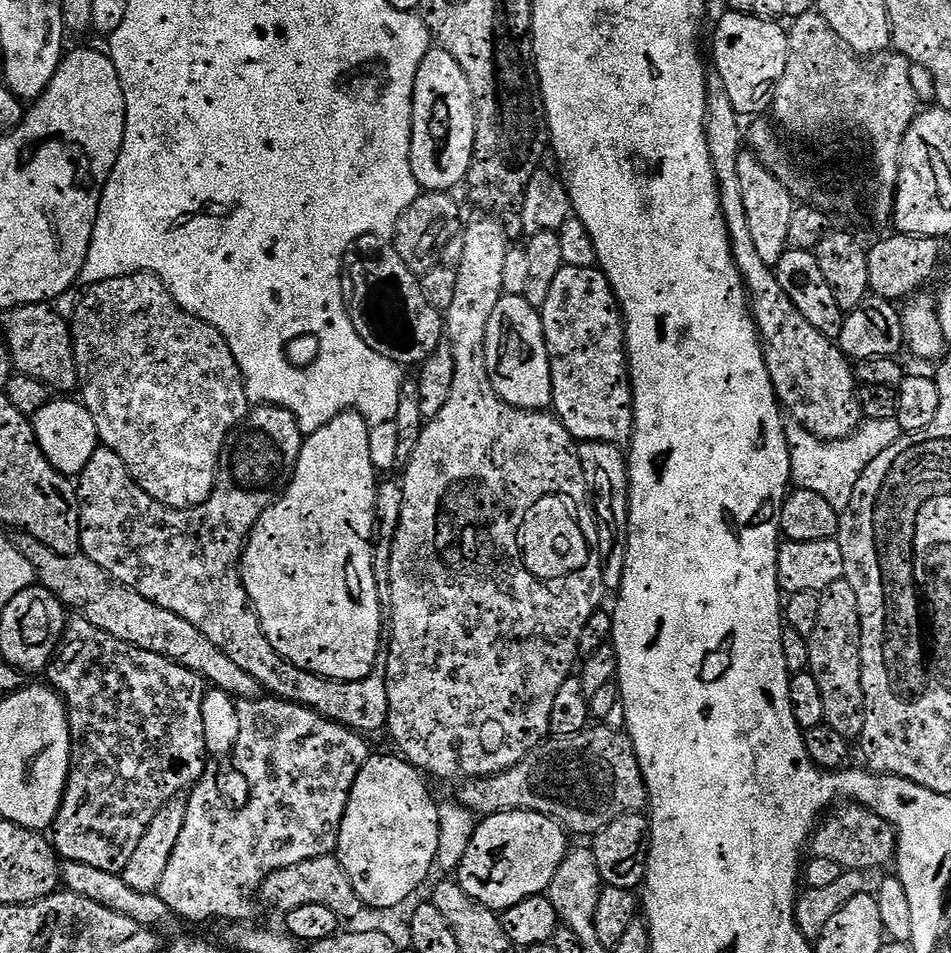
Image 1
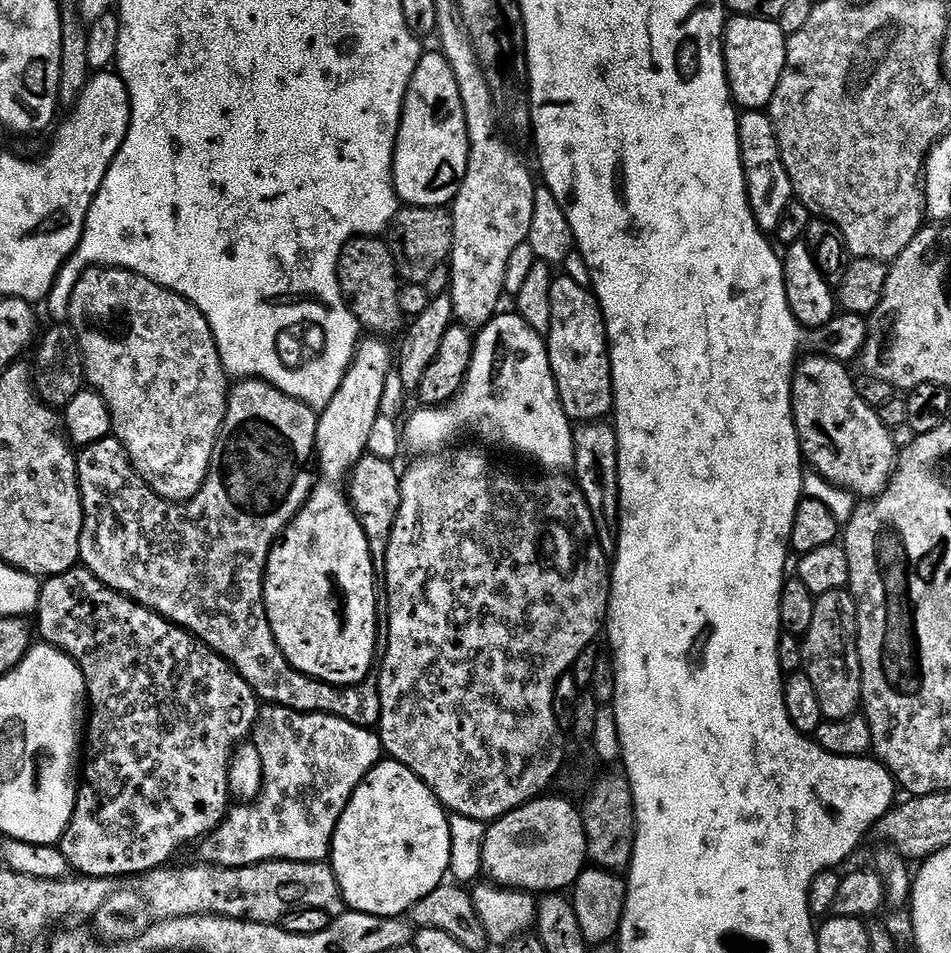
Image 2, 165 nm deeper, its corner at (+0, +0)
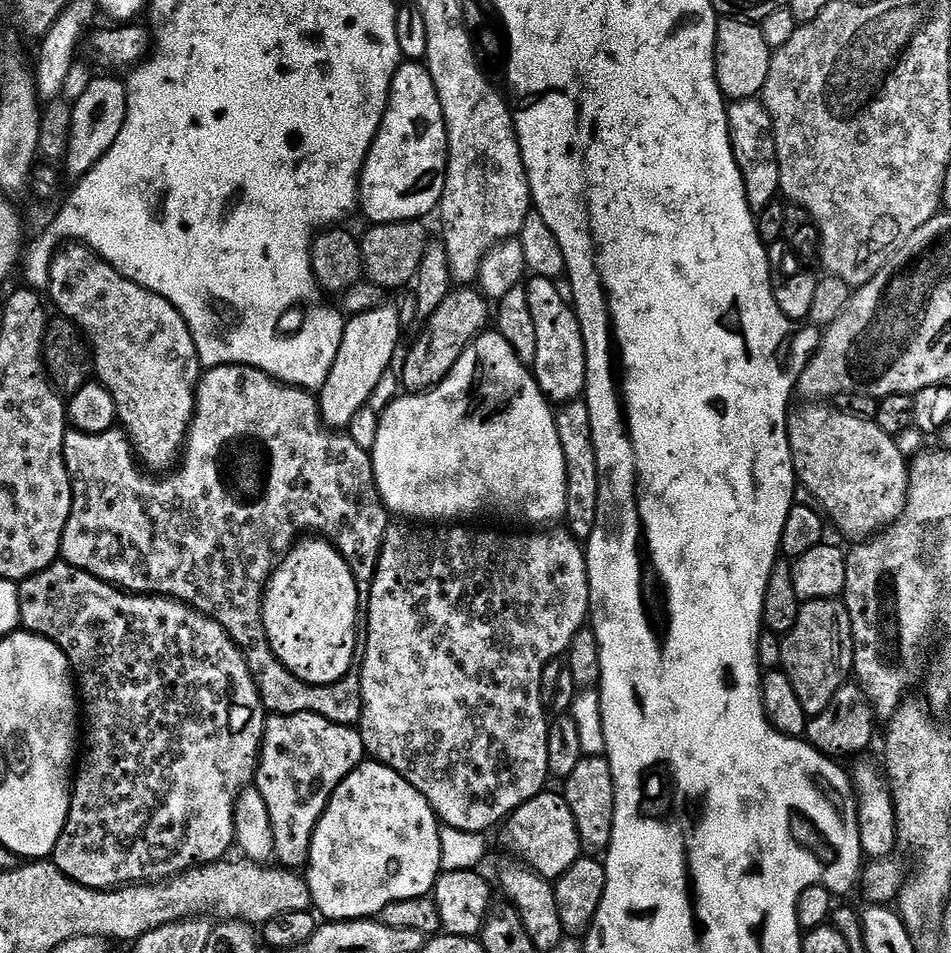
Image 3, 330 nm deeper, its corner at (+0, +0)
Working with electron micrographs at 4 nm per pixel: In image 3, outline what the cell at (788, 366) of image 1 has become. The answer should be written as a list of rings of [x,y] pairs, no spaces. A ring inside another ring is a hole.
[[[824,402],[804,406],[797,416],[795,413],[791,417],[792,454],[798,458],[803,487],[805,484],[816,495],[815,503],[827,513],[830,520],[832,515],[833,522],[850,539],[864,542],[891,529],[907,513],[910,464],[907,459],[904,461],[904,452],[896,445],[895,438],[886,429],[879,428],[876,420],[865,420],[863,415],[851,416],[848,412],[828,407],[832,406]]]

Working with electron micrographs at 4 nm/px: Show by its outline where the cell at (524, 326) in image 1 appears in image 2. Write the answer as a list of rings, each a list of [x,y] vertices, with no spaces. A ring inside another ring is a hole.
[[[515,311],[503,312],[479,329],[468,377],[460,393],[439,408],[417,407],[408,425],[403,425],[403,443],[407,451],[409,448],[420,452],[416,454],[436,454],[447,449],[451,440],[469,432],[488,444],[501,444],[520,456],[529,456],[549,473],[563,473],[574,462],[574,424],[560,401],[548,345],[545,337]]]

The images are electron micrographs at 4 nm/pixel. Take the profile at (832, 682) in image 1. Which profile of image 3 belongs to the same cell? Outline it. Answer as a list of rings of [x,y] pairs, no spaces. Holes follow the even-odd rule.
[[[840,598],[807,601],[801,607],[794,630],[783,640],[782,670],[790,678],[808,716],[818,717],[835,703],[856,666],[856,635],[847,603]]]

